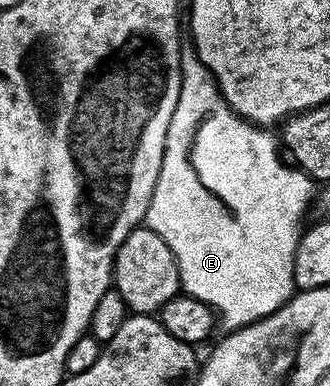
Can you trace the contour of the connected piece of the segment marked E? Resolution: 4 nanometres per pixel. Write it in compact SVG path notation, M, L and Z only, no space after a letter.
M190 51L183 52L180 99L176 99L176 111L172 111L172 123L168 123L168 135L164 143L164 159L160 167L160 175L156 179L156 187L152 191L152 199L146 212L144 225L145 228L156 231L156 235L160 235L160 239L164 239L164 243L168 243L172 255L176 255L182 289L189 296L200 299L205 305L209 305L220 318L221 324L223 321L227 325L225 328L230 331L240 329L244 325L250 325L252 322L260 320L261 317L272 315L296 292L294 287L294 256L296 255L298 238L304 232L302 216L305 215L306 209L308 213L312 205L312 189L310 191L312 182L309 175L303 173L301 169L285 160L282 162L278 158L278 153L280 154L280 149L276 144L275 134L273 137L270 131L265 128L255 125L252 121L247 121L245 117L239 117L223 97L217 81L210 73L210 68L202 61L198 53L194 51L191 53Z

